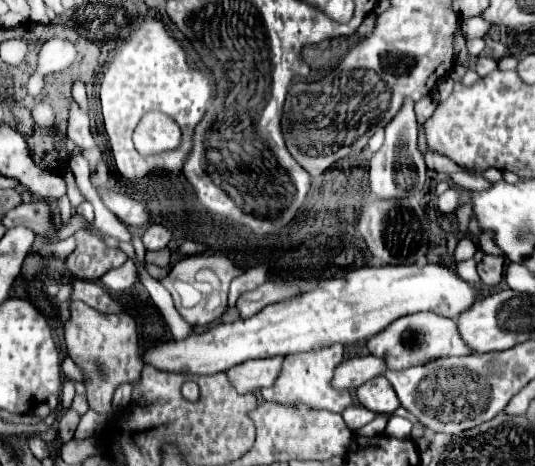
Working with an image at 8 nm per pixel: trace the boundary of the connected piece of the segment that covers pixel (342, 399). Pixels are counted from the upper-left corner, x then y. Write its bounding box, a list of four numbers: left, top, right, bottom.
[261,346,353,412]

